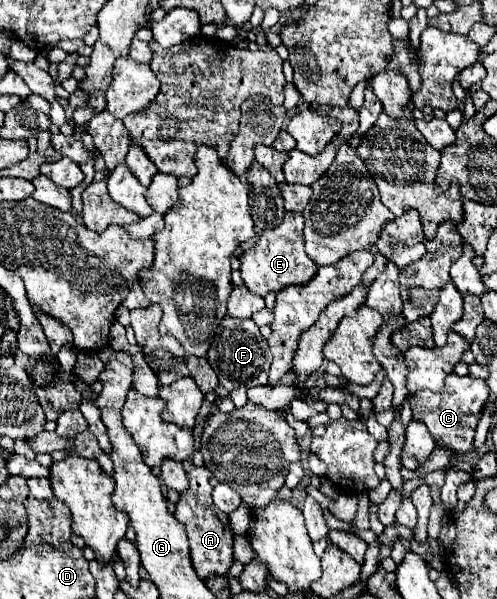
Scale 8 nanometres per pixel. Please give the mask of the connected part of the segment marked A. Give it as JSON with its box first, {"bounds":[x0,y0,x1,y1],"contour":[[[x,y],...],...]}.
{"bounds":[174,466,234,580],"contour":[[[204,466],[202,468],[192,468],[188,472],[188,478],[190,478],[190,486],[184,494],[180,494],[180,498],[176,503],[174,518],[186,526],[188,540],[190,540],[192,566],[194,566],[196,574],[202,580],[212,576],[212,574],[222,576],[222,574],[228,572],[228,568],[234,562],[234,552],[232,552],[234,534],[232,534],[232,528],[230,528],[228,514],[218,510],[216,504],[212,502],[212,486],[210,486],[212,472],[208,468],[204,468]]]}

